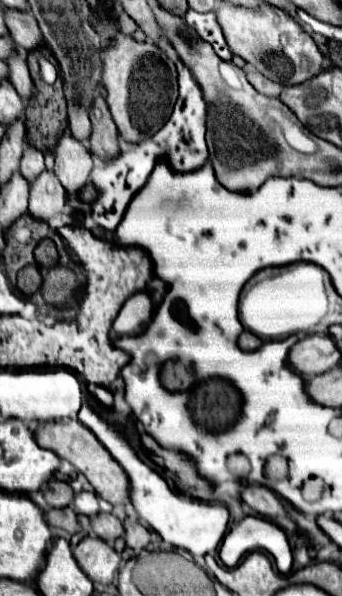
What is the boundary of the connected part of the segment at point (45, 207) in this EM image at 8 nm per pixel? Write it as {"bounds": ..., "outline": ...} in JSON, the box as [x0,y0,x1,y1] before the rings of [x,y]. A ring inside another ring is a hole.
{"bounds":[30,170,66,220],"outline":[[[44,170],[30,186],[30,208],[34,218],[48,220],[66,204],[66,190],[52,170]]]}

